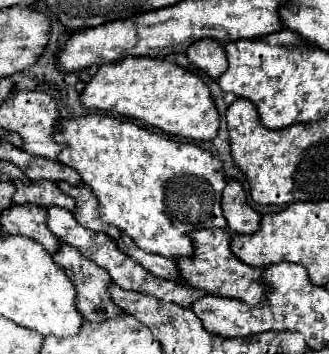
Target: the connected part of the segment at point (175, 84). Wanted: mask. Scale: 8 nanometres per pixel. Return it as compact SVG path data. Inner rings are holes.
M127 58L115 64L105 64L85 84L79 100L85 108L117 112L187 140L213 140L219 130L219 114L209 88L197 74L167 60Z

